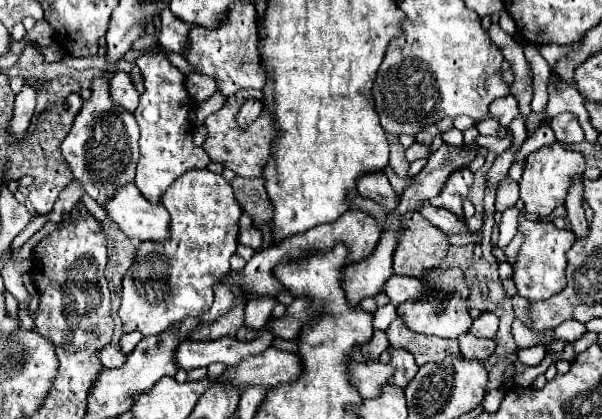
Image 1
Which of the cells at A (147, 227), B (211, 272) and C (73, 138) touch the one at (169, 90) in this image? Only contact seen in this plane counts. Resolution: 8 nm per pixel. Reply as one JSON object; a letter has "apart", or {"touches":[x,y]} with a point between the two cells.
{"A":{"touches":[145,196]},"B":{"touches":[178,178]},"C":{"touches":[138,145]}}

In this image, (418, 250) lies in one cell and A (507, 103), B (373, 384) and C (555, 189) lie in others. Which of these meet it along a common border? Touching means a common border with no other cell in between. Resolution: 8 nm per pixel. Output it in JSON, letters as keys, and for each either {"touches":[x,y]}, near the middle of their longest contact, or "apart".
{"A":"apart","B":"apart","C":"apart"}

